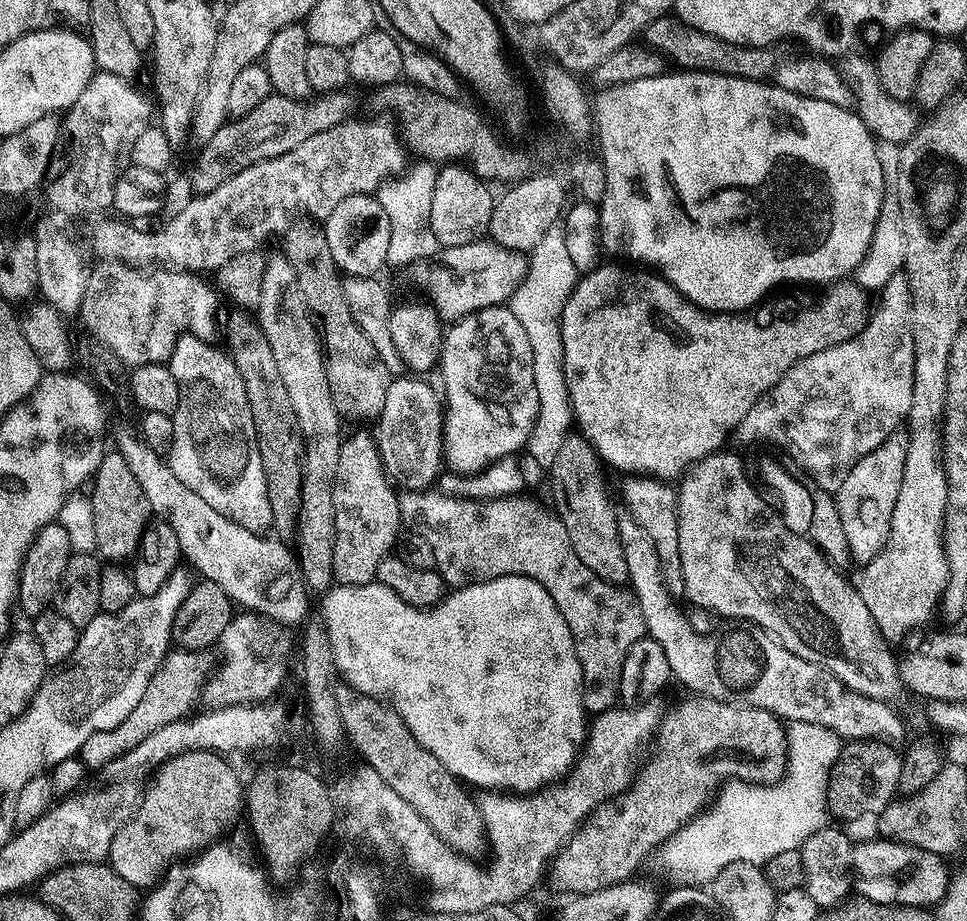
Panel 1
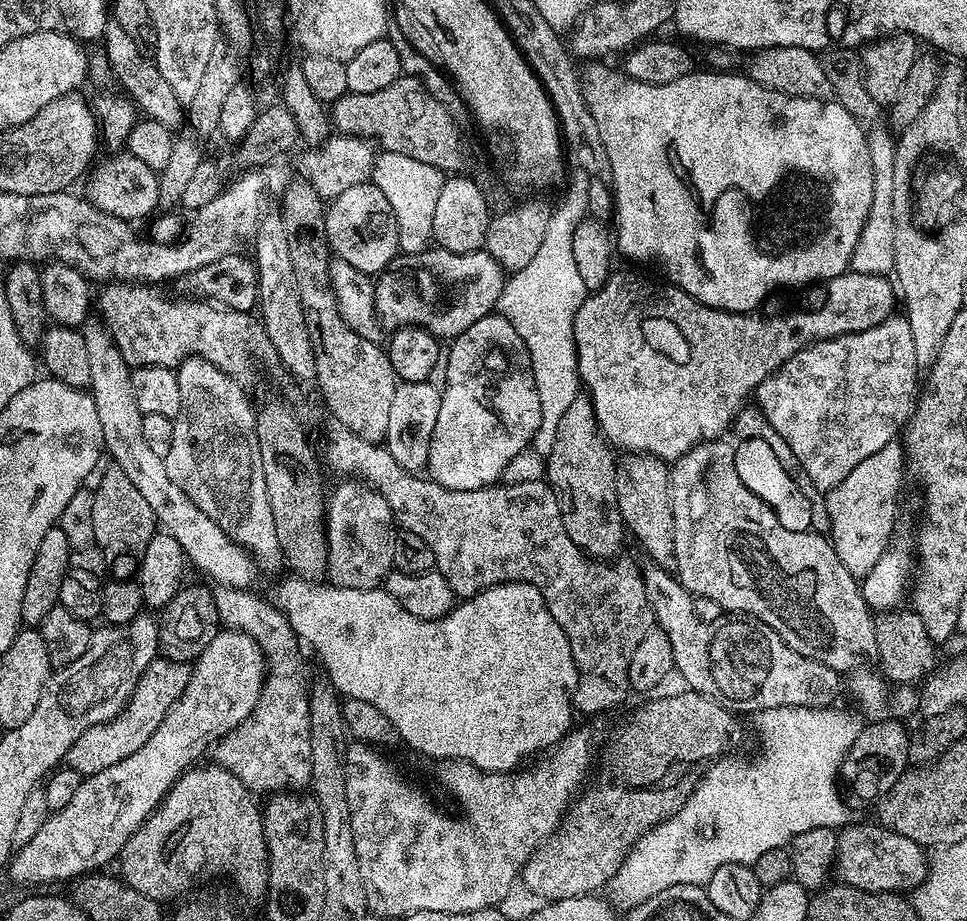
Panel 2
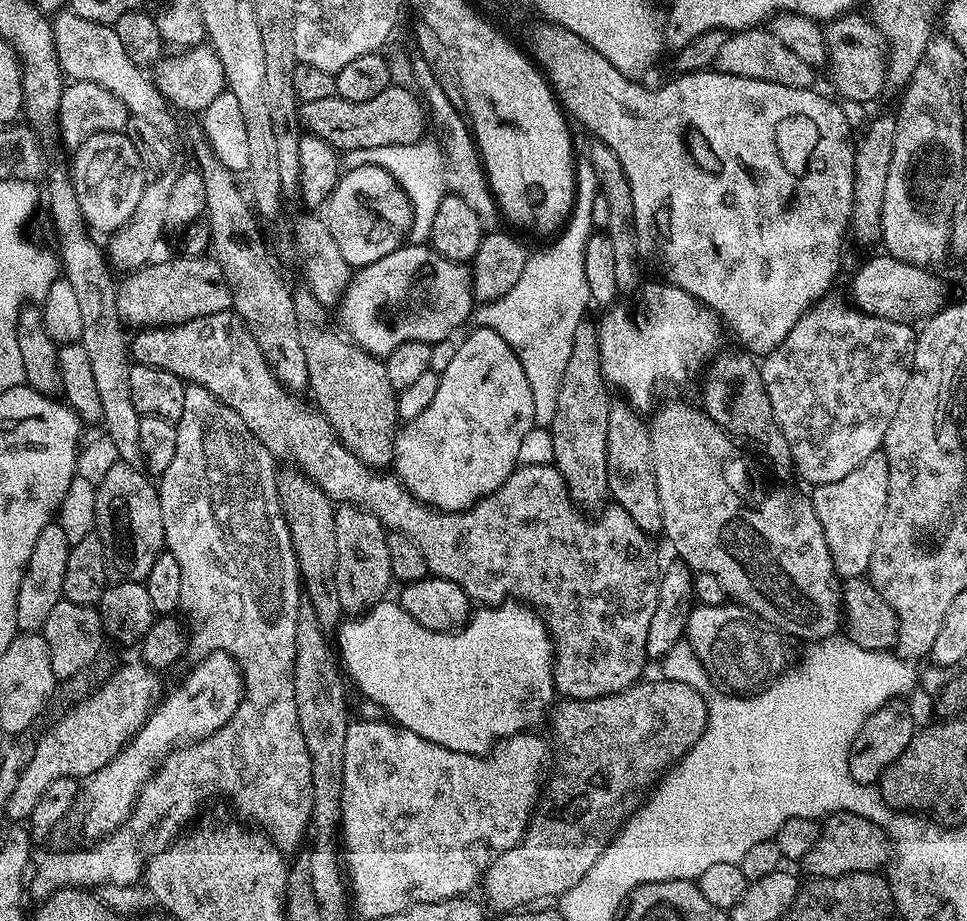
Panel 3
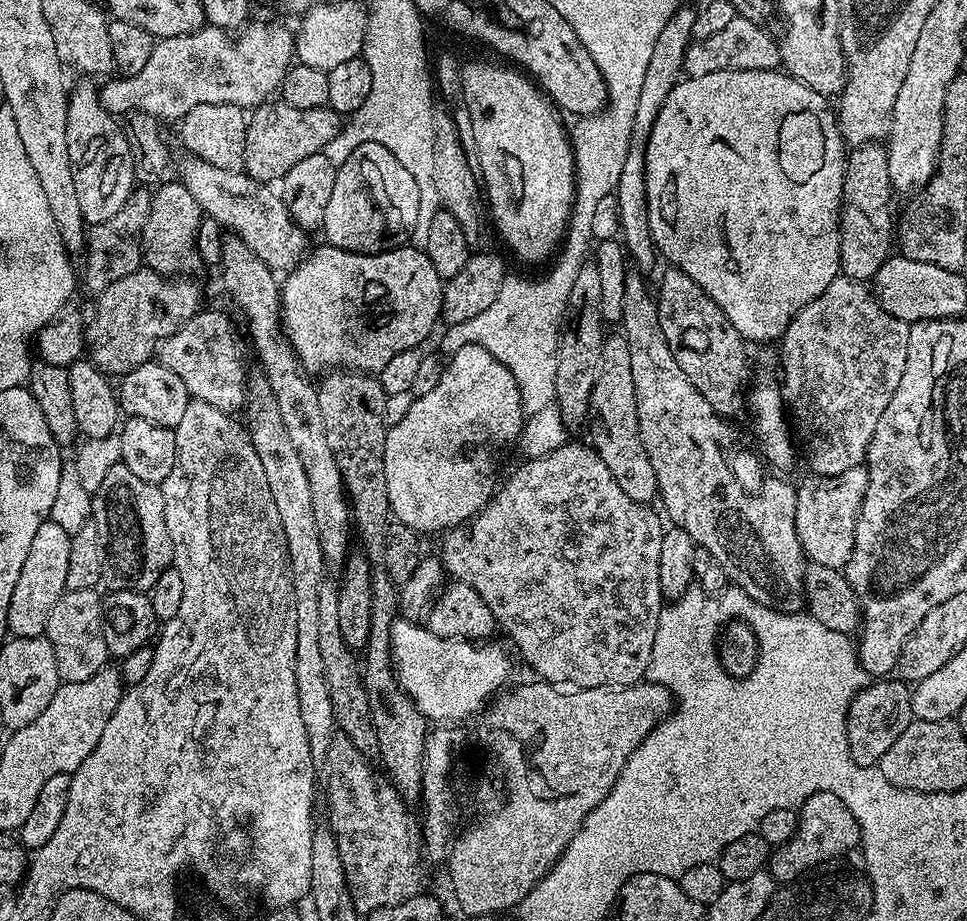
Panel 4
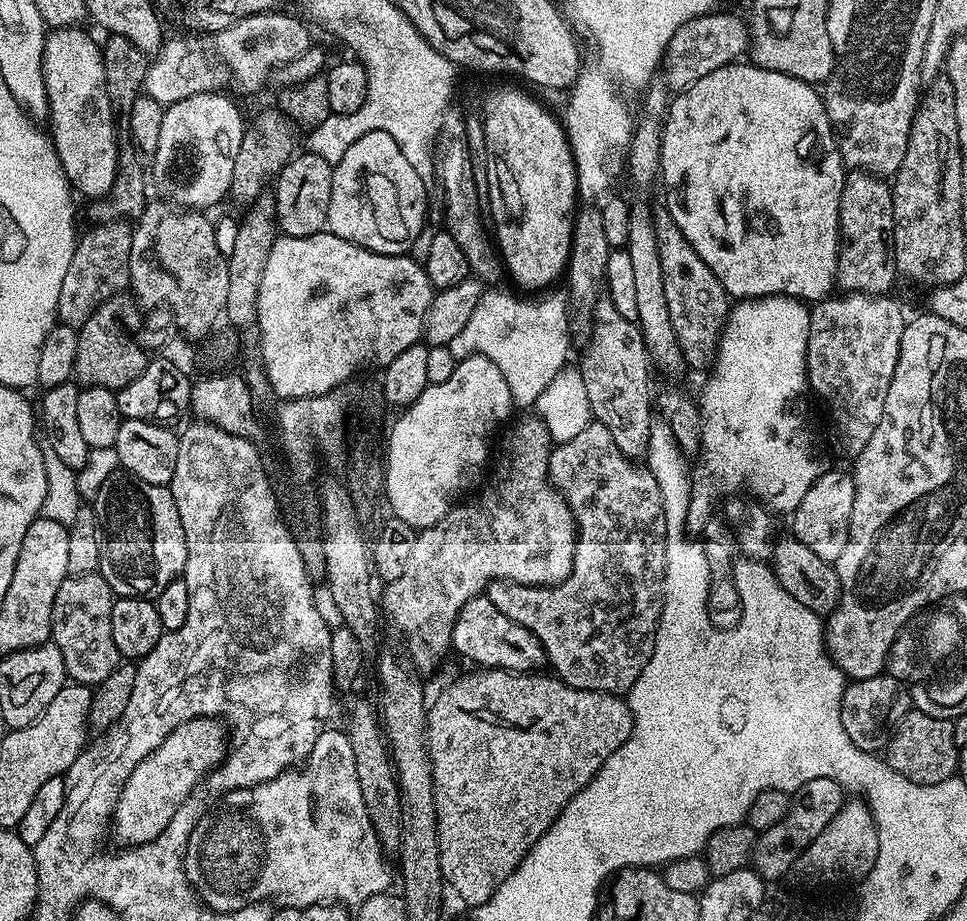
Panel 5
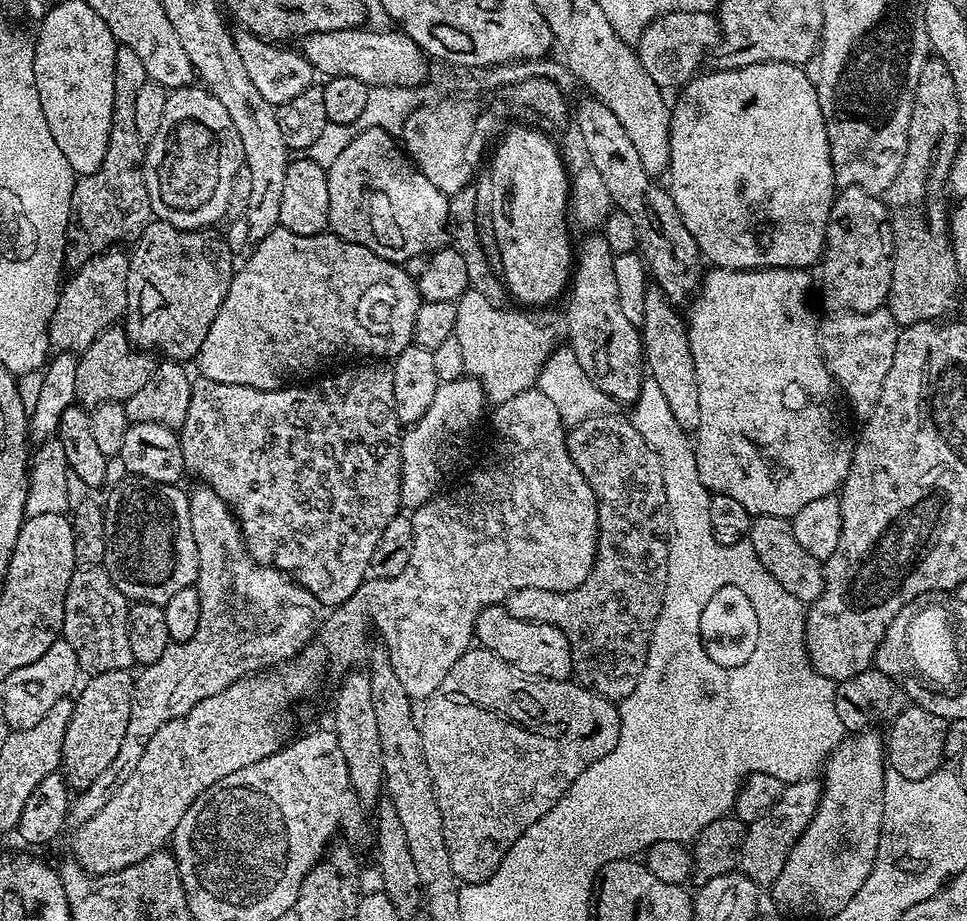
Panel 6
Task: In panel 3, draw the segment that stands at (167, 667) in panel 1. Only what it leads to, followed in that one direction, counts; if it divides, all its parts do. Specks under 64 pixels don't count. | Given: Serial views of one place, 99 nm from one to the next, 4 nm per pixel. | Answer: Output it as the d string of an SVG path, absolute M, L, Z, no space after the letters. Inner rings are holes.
M143 663L124 664L89 700L84 700L81 704L76 704L40 741L36 744L36 749L31 749L28 761L24 763L24 768L18 778L18 786L14 786L14 794L10 794L6 815L9 821L24 822L28 815L34 810L38 802L38 794L54 782L54 778L87 778L92 776L102 766L106 766L111 760L123 750L125 744L136 735L139 728L147 722L154 705L157 703L160 692L160 680L155 671L144 667Z

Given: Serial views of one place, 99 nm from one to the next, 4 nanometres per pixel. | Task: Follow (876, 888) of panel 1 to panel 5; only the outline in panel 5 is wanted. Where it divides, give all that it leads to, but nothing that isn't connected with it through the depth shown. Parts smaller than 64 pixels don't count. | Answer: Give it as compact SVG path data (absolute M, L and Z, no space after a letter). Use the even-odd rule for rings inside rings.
M814 778L814 782L806 782L806 786L797 788L791 797L786 818L757 835L756 848L750 861L751 867L755 868L756 873L766 882L779 882L796 867L798 858L807 850L810 842L814 842L814 838L818 838L818 834L826 830L830 818L838 814L845 799L845 789L830 778Z

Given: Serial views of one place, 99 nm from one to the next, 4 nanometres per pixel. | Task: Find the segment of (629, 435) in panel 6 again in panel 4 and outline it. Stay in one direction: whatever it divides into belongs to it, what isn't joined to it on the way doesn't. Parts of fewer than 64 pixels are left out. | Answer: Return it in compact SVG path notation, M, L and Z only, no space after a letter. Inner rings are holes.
M564 443L554 454L546 454L537 460L525 459L524 465L509 478L503 481L502 487L489 500L477 516L473 516L467 526L454 528L443 533L444 541L440 544L438 559L447 575L453 581L478 590L478 598L490 606L497 625L508 631L510 639L516 643L520 656L537 672L541 681L557 686L579 688L626 688L629 684L639 684L645 679L650 658L654 654L654 634L658 634L660 613L666 607L666 599L659 582L659 562L666 524L659 520L647 504L634 502L634 498L614 482L610 466L596 453L595 447L587 448L584 444Z

